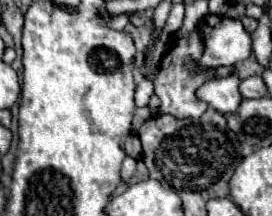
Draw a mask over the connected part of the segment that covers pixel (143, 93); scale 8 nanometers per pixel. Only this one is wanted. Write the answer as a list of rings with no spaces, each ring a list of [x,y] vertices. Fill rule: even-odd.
[[[142,79],[142,81],[136,85],[136,95],[134,95],[134,101],[136,101],[136,105],[138,105],[138,107],[144,107],[144,105],[148,105],[148,99],[150,99],[152,91],[154,91],[154,85],[152,85],[152,81],[148,81],[148,79]]]

